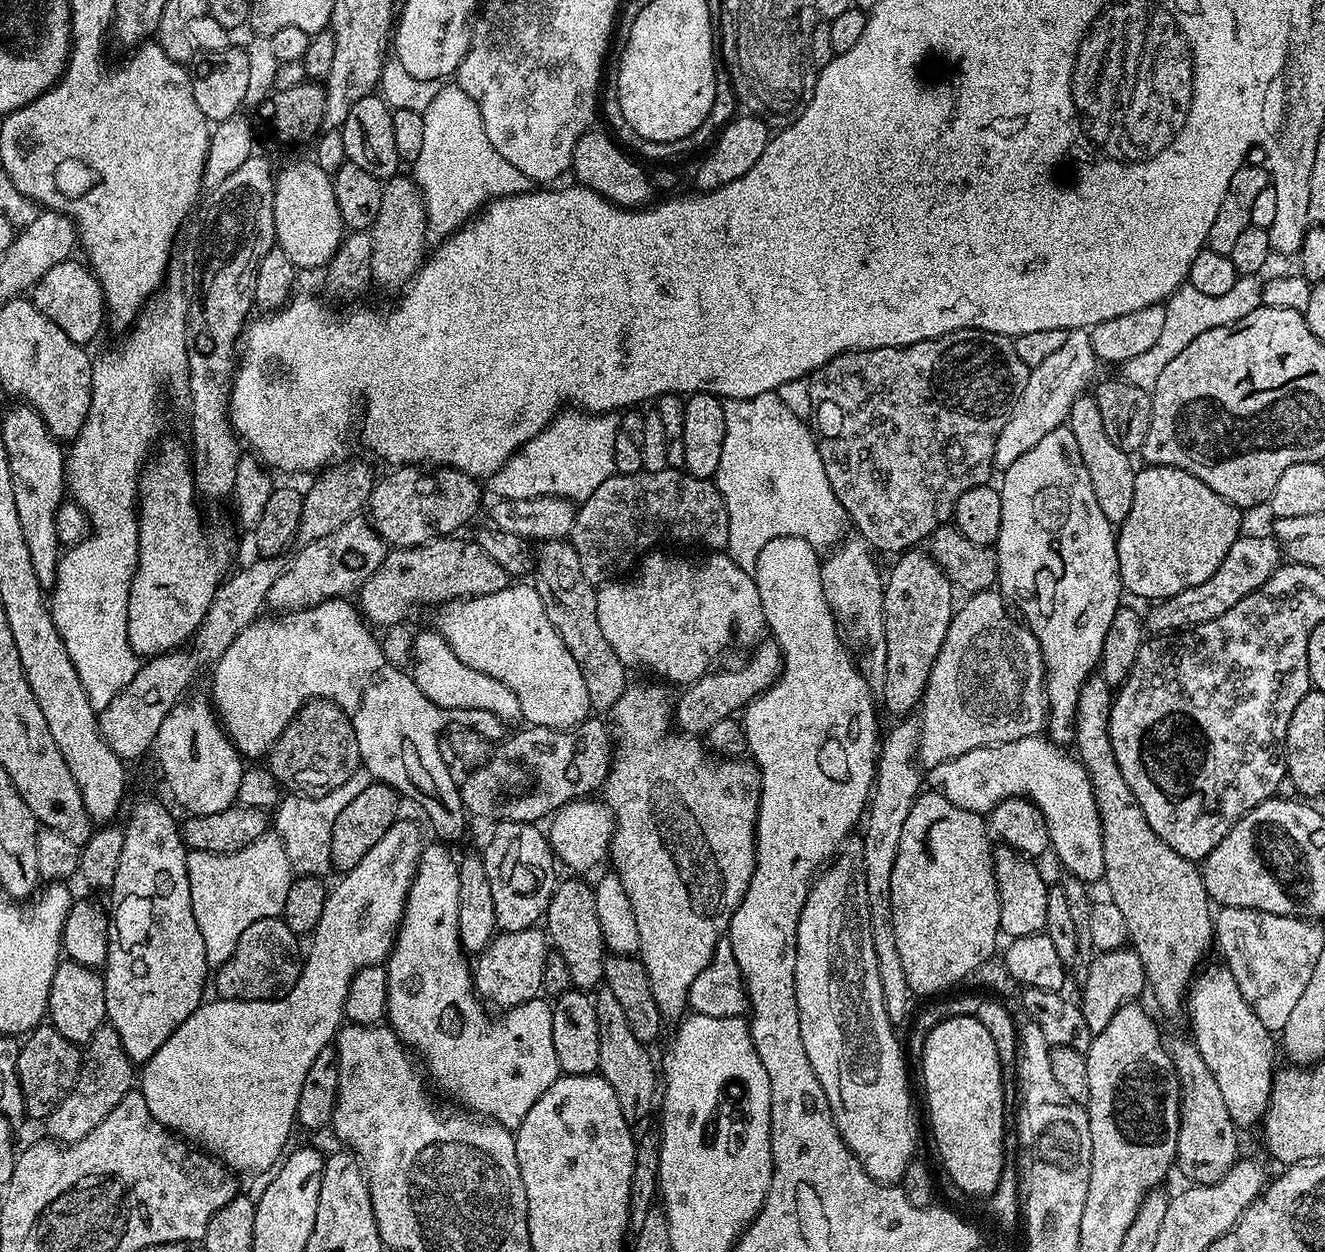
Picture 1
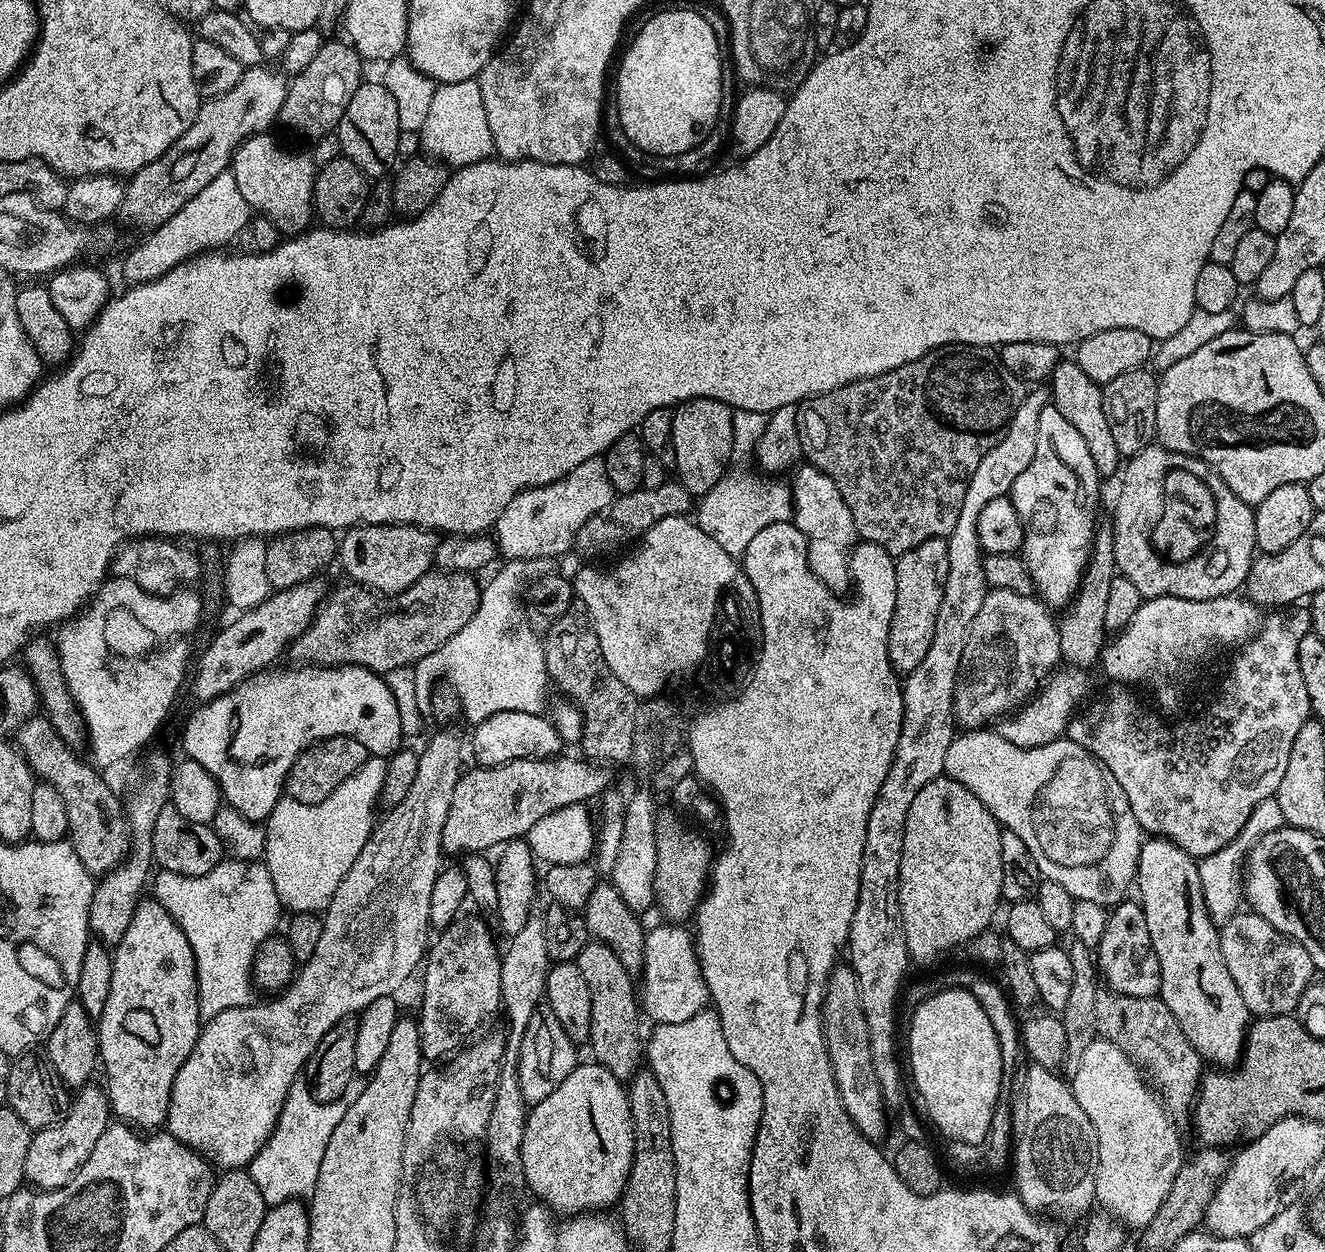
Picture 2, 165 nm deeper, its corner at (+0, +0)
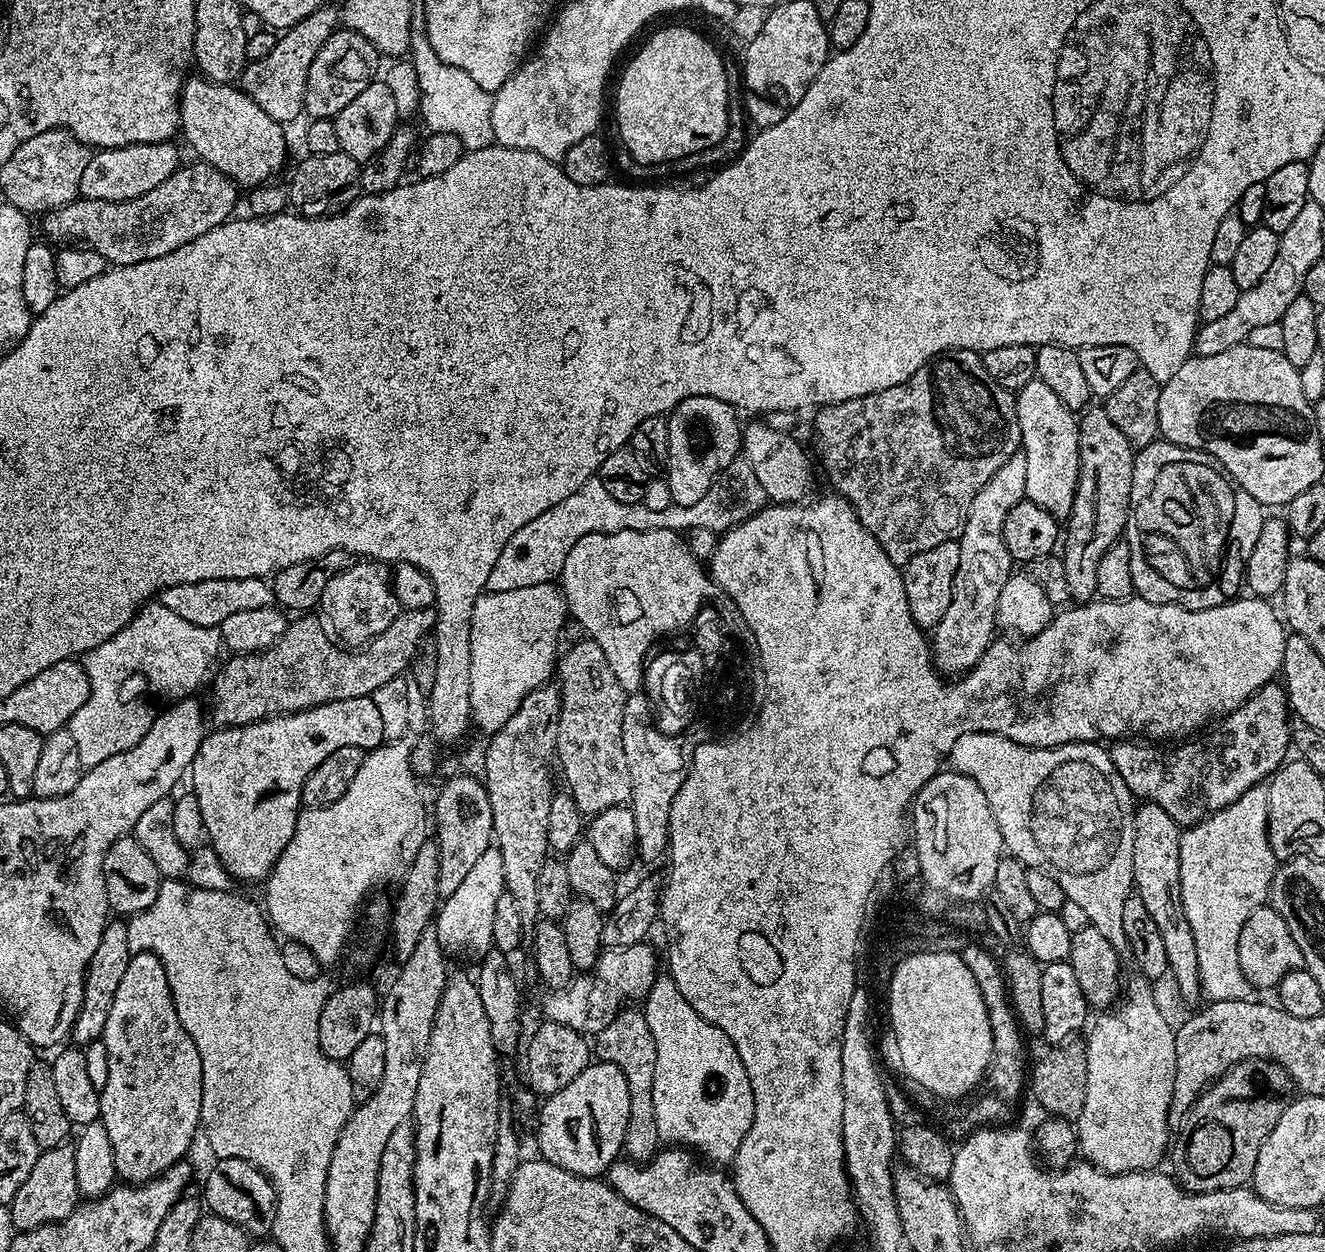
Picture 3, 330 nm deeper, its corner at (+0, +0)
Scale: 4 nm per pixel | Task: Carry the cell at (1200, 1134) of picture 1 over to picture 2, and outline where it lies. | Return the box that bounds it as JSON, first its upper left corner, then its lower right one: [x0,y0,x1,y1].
[1094,990,1206,1121]

